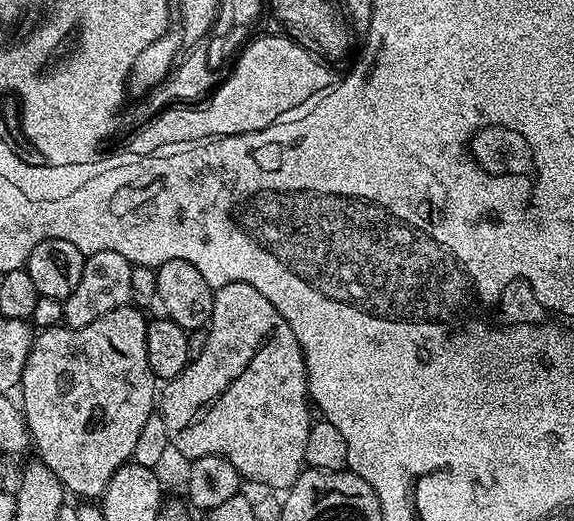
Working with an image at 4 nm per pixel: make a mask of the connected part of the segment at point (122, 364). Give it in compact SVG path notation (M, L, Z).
M133 305L117 307L112 309L112 313L104 313L104 317L92 321L92 325L76 328L59 325L39 330L33 336L30 344L28 361L24 365L24 373L20 384L20 392L22 391L20 406L22 414L26 417L26 428L30 431L30 437L36 451L38 447L37 458L40 462L48 469L52 469L52 473L56 473L56 477L69 494L71 491L72 494L79 495L79 500L82 501L101 500L103 493L106 491L108 481L116 473L116 469L120 469L124 464L133 460L136 440L140 438L140 429L144 429L144 421L148 421L148 417L155 414L156 411L156 387L154 391L156 380L152 369L148 365L148 341L146 340L148 319L147 316L144 317L142 315L145 314Z

